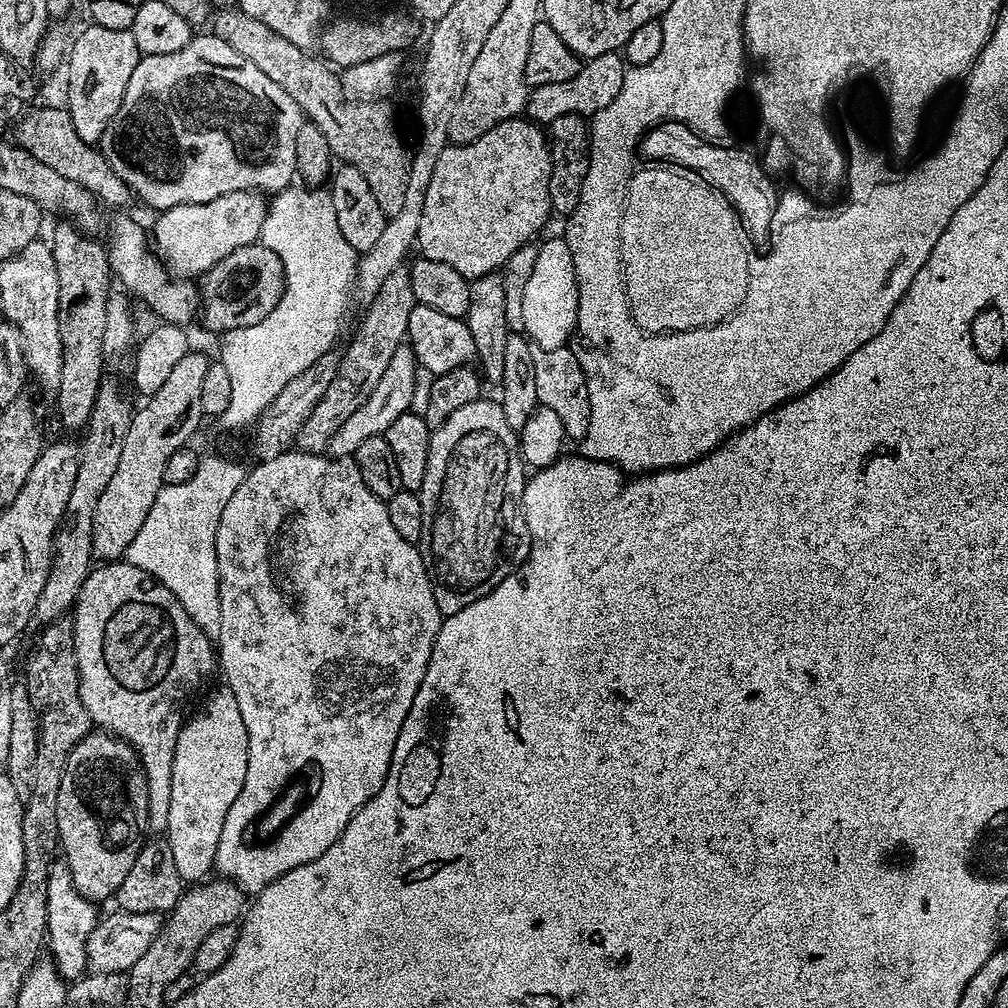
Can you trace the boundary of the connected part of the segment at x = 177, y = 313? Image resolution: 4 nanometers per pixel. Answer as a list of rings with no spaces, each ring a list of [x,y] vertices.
[[[120,220],[106,239],[108,261],[115,279],[128,289],[137,301],[145,300],[160,315],[161,321],[188,326],[198,316],[198,288],[184,278],[170,278],[157,253],[150,247],[150,236],[140,224],[132,220]]]

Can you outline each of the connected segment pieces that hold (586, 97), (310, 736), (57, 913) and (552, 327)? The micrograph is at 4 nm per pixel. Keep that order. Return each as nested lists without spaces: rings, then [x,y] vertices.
[[[607,52],[595,56],[594,59],[581,63],[574,78],[566,78],[566,82],[550,82],[546,86],[531,89],[526,101],[527,119],[541,126],[550,126],[554,118],[562,118],[562,114],[578,114],[590,118],[595,112],[610,106],[614,98],[618,98],[625,71],[626,61],[620,52]]]
[[[289,450],[278,454],[278,458],[260,460],[257,468],[245,475],[242,486],[234,490],[234,498],[226,502],[226,510],[222,510],[222,518],[218,522],[218,534],[216,535],[216,557],[218,558],[218,574],[220,575],[220,605],[222,606],[222,630],[218,637],[218,668],[224,671],[223,683],[238,698],[238,710],[242,710],[242,722],[246,726],[248,735],[248,761],[246,762],[246,782],[242,782],[242,790],[238,790],[238,798],[234,798],[234,806],[230,806],[230,814],[226,814],[226,822],[222,822],[222,838],[218,838],[218,850],[216,851],[215,871],[223,879],[237,884],[244,889],[245,893],[255,894],[270,886],[282,874],[294,870],[298,866],[306,866],[306,862],[314,862],[314,858],[322,858],[334,842],[346,830],[357,810],[384,785],[384,779],[390,770],[390,758],[394,754],[394,742],[398,742],[398,730],[402,730],[402,722],[406,722],[406,714],[410,714],[410,706],[414,703],[414,694],[418,694],[418,686],[422,686],[422,678],[428,669],[430,654],[434,650],[434,642],[438,638],[438,630],[442,623],[442,614],[438,610],[438,602],[434,602],[434,590],[428,577],[428,571],[424,565],[424,560],[420,556],[420,549],[417,545],[406,542],[398,530],[394,530],[394,525],[390,523],[390,514],[385,501],[380,500],[362,482],[362,474],[358,470],[355,459],[333,458],[327,454],[317,454],[314,452],[301,452],[299,450]]]
[[[63,862],[53,863],[50,882],[46,886],[46,918],[48,919],[46,946],[48,950],[52,950],[50,959],[55,962],[56,969],[60,971],[65,981],[75,982],[85,975],[84,951],[86,942],[98,923],[96,908],[97,905],[93,901],[78,894],[74,886],[74,878],[70,878],[68,865]]]
[[[563,238],[548,240],[538,247],[538,258],[530,282],[526,282],[526,299],[522,302],[524,332],[537,348],[562,348],[573,339],[578,318],[578,282],[570,246]]]

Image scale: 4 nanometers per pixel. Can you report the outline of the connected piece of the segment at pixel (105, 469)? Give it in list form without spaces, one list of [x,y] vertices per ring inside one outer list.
[[[111,378],[101,380],[96,405],[88,419],[88,437],[80,448],[78,478],[74,480],[74,490],[70,490],[70,502],[66,502],[64,516],[60,519],[56,541],[52,547],[50,574],[46,578],[46,586],[42,586],[42,598],[38,598],[34,617],[37,625],[43,626],[52,624],[55,620],[65,619],[73,611],[76,599],[80,596],[82,586],[94,564],[94,512],[98,510],[98,502],[101,501],[110,478],[114,478],[115,472],[118,471],[122,446],[126,442],[126,434],[130,434],[133,411],[133,405],[130,406],[124,401],[124,392],[120,389],[118,381]]]

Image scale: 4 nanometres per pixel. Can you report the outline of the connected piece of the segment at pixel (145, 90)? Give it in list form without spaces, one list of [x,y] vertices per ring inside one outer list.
[[[211,34],[193,35],[192,40],[182,50],[174,50],[174,54],[154,54],[153,56],[141,55],[138,66],[134,66],[134,74],[130,74],[130,82],[126,85],[126,98],[122,98],[122,106],[118,114],[106,126],[98,145],[104,153],[106,162],[126,182],[137,197],[141,196],[150,207],[155,210],[173,208],[183,204],[201,204],[214,202],[214,198],[222,198],[222,194],[231,192],[254,192],[259,190],[264,194],[275,194],[289,187],[297,175],[295,164],[295,138],[302,121],[302,113],[298,102],[274,82],[274,78],[266,78],[250,58],[242,58],[242,54],[235,52],[231,46],[226,46],[222,38]]]

